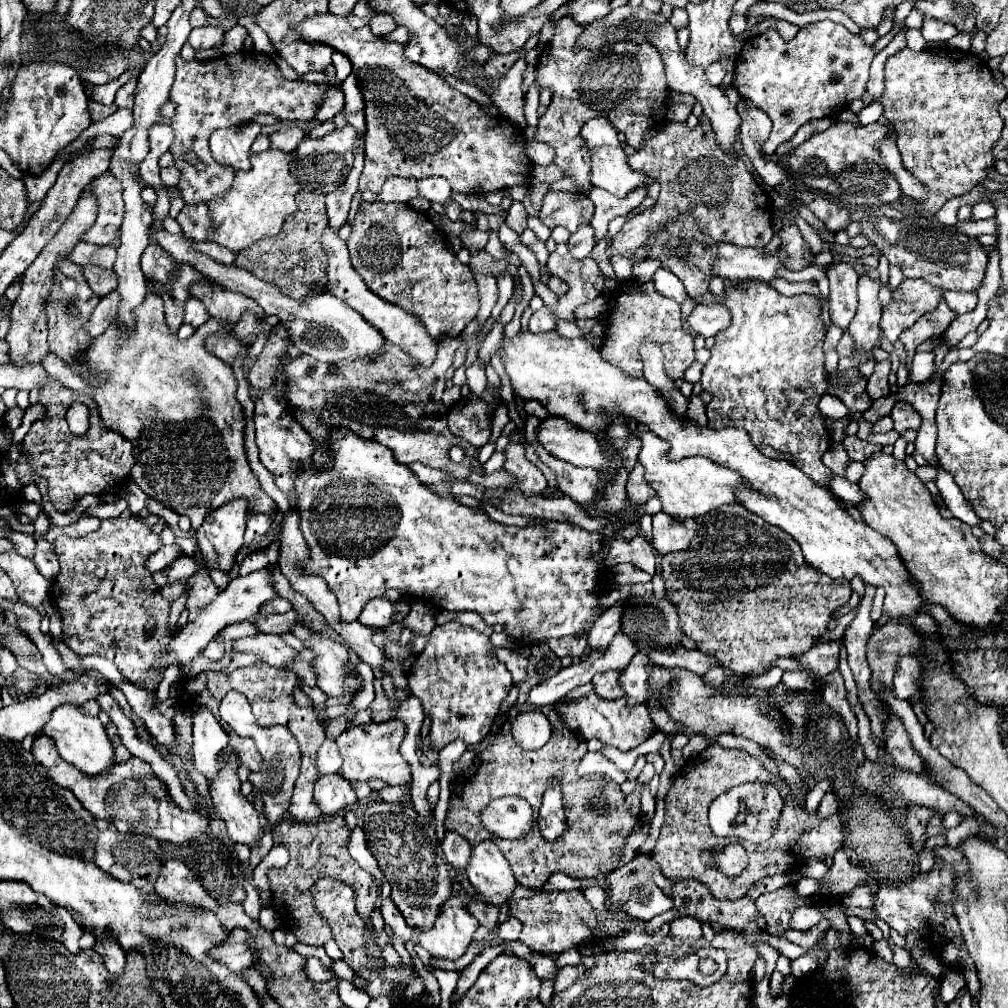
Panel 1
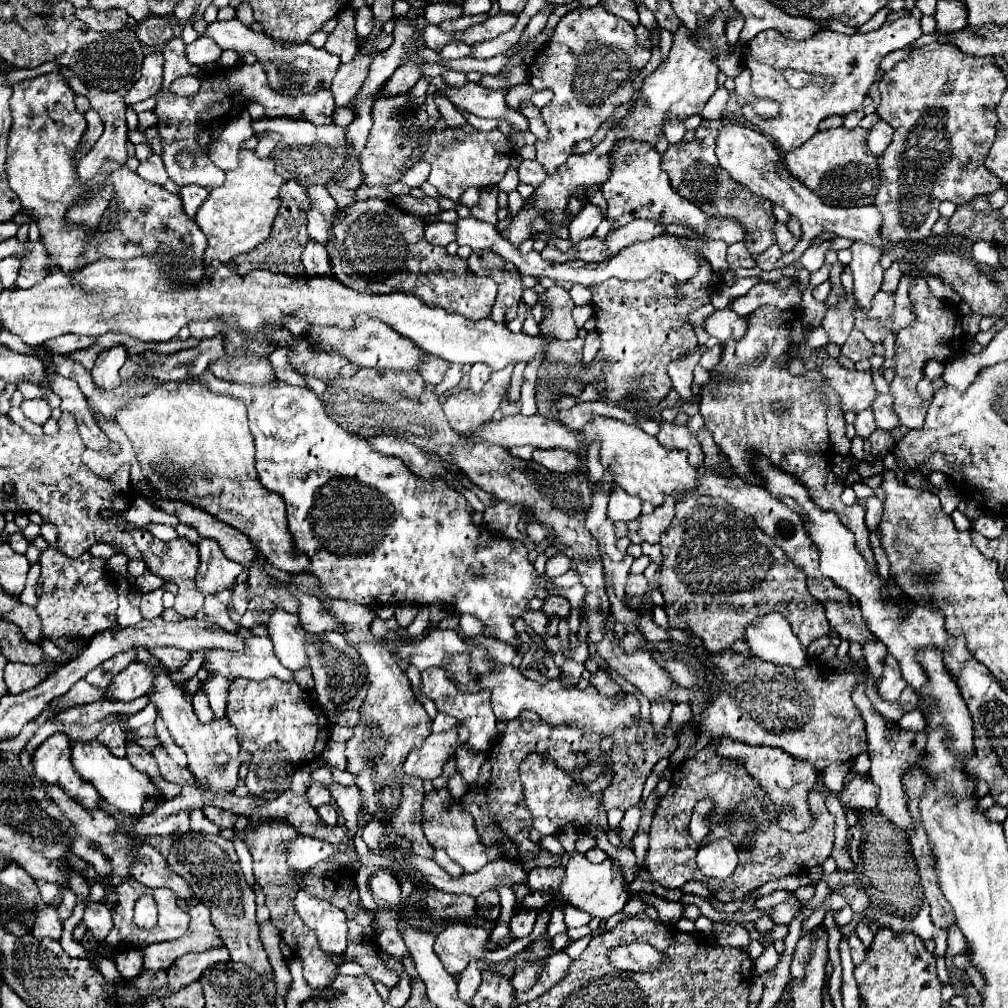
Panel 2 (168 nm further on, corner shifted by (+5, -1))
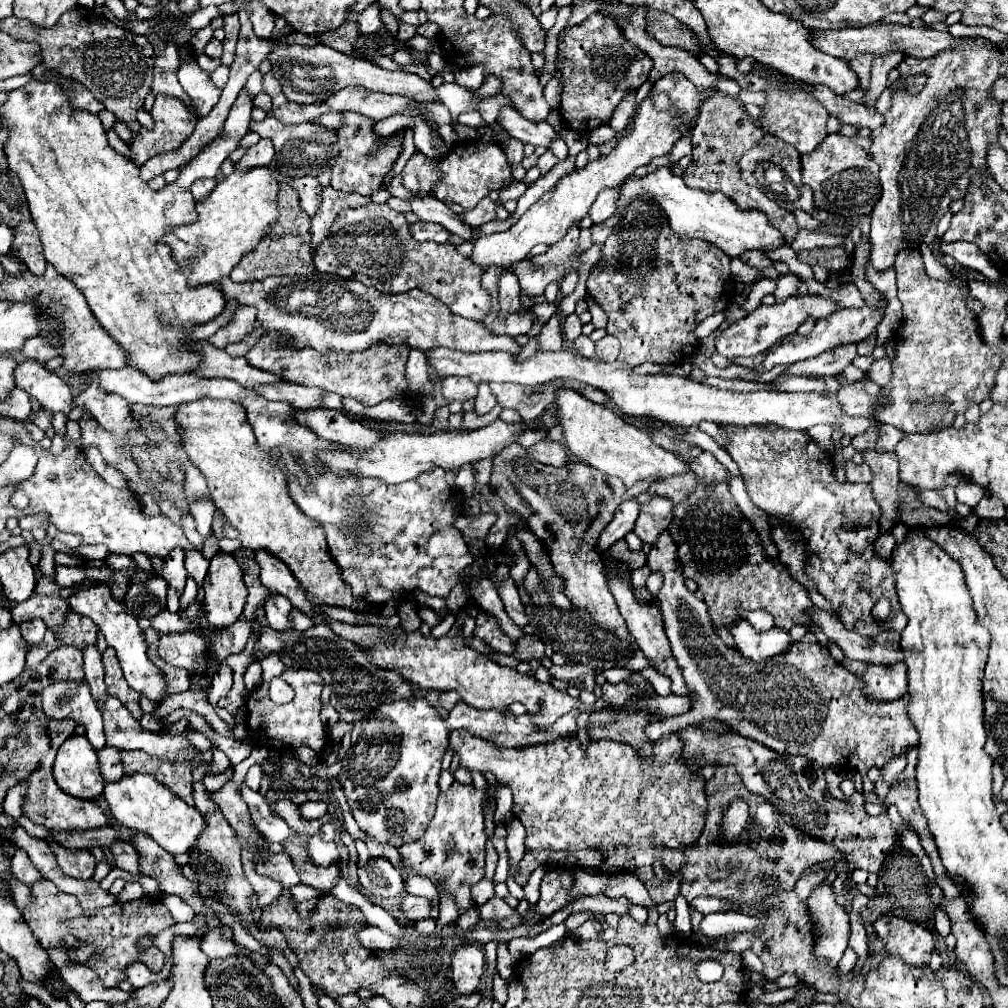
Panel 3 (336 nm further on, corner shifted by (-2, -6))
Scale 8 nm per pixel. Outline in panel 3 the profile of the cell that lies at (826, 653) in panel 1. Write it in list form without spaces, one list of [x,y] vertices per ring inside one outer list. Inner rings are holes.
[[[738,618],[730,634],[734,636],[736,648],[750,660],[766,660],[776,654],[782,654],[790,648],[790,634],[784,628],[772,628],[770,632],[758,632],[748,620]]]

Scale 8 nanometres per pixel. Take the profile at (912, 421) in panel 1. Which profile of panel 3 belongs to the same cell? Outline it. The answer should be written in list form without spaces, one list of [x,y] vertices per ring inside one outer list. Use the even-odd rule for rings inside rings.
[[[864,380],[864,382],[854,382],[854,384],[848,384],[848,386],[840,386],[834,394],[824,392],[824,396],[838,398],[838,402],[842,404],[842,408],[848,416],[874,418],[872,402],[874,402],[874,396],[878,392],[880,392],[878,384],[874,384],[870,380]]]

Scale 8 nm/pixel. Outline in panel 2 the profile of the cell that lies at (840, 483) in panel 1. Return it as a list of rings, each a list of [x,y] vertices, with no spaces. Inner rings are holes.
[[[867,497],[867,499],[861,499],[861,505],[865,507],[865,523],[871,531],[877,533],[877,523],[881,519],[881,513],[883,513],[883,503],[879,497]]]

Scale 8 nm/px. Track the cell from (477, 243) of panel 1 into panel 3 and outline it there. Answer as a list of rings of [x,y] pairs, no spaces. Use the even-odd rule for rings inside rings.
[[[434,222],[410,224],[410,232],[414,234],[416,240],[438,240],[440,244],[450,240],[450,232],[442,224],[434,224]]]

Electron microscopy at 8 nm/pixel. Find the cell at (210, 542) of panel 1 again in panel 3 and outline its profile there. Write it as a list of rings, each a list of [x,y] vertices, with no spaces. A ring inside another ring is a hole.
[[[216,554],[210,560],[210,570],[204,578],[204,610],[212,628],[232,626],[244,610],[246,586],[242,568],[232,554]]]

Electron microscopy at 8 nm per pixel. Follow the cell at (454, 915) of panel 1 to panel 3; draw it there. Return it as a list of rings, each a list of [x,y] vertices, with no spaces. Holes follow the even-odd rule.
[[[464,944],[452,952],[452,982],[460,994],[478,992],[484,974],[484,948],[478,944]]]

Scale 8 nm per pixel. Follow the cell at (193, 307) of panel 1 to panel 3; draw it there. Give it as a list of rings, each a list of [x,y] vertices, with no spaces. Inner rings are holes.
[[[238,308],[230,320],[228,326],[220,328],[214,336],[208,338],[210,344],[214,344],[216,348],[226,348],[232,342],[240,342],[244,336],[248,336],[254,330],[256,318],[254,318],[254,310],[250,308]]]

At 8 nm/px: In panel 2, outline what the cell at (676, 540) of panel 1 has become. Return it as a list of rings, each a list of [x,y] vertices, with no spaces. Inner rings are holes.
[[[667,497],[667,501],[661,507],[657,507],[651,515],[641,515],[639,535],[643,537],[643,541],[657,545],[661,535],[669,529],[673,517],[675,517],[675,501]]]

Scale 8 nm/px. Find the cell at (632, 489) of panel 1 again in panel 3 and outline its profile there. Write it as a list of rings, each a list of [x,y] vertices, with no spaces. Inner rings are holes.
[[[636,500],[622,502],[622,506],[618,506],[612,522],[602,530],[602,534],[598,538],[598,550],[606,552],[616,540],[624,538],[634,528],[638,514],[640,514],[640,502],[636,502]]]

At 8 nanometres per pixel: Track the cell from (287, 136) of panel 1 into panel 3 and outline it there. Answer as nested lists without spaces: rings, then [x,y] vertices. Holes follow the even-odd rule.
[[[260,140],[256,146],[248,148],[246,154],[240,158],[240,162],[236,162],[236,170],[250,170],[254,166],[270,166],[274,158],[274,148],[270,140]]]

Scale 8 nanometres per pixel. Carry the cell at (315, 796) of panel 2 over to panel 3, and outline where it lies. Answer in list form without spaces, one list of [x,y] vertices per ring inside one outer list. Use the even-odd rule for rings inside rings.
[[[308,800],[308,802],[300,804],[298,810],[302,810],[302,818],[306,818],[306,820],[314,820],[314,818],[322,818],[322,816],[326,814],[326,804],[320,802],[320,800],[318,800],[318,802]]]

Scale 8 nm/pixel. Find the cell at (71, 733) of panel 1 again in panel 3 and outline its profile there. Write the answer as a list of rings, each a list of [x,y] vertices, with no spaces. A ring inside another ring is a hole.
[[[132,774],[114,784],[106,784],[104,798],[112,816],[122,826],[148,834],[174,856],[190,852],[194,840],[206,828],[206,818],[194,806],[188,806],[184,800],[174,796],[166,786],[162,786],[148,774]]]

